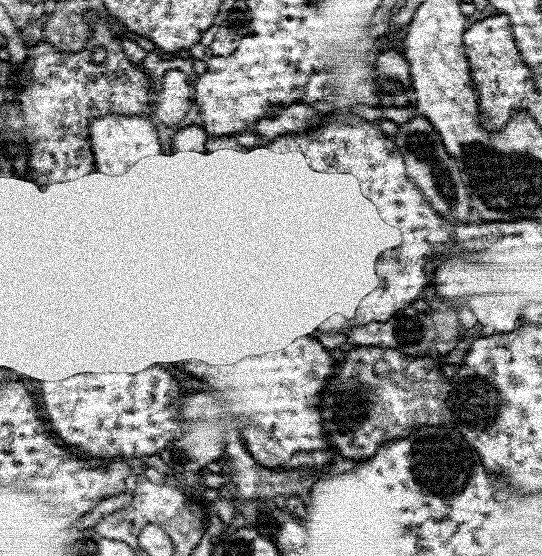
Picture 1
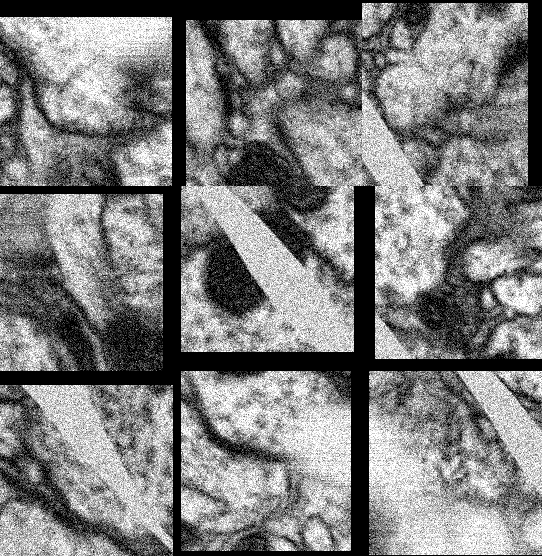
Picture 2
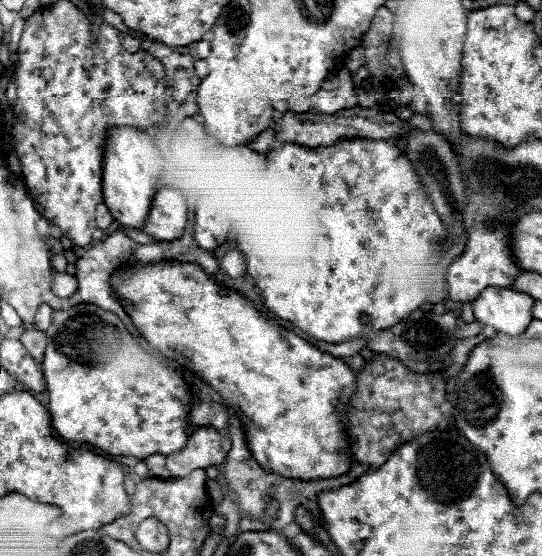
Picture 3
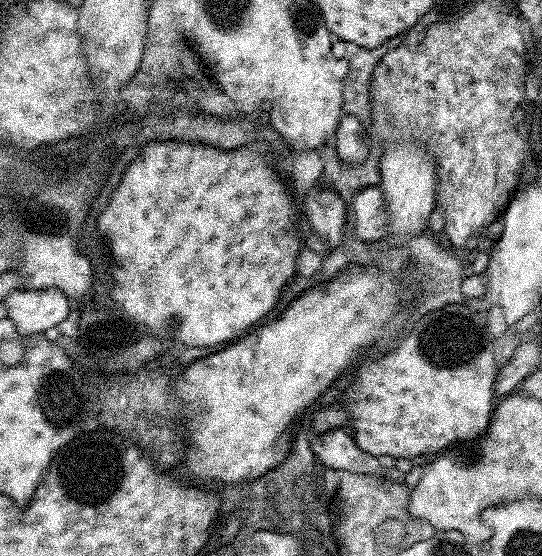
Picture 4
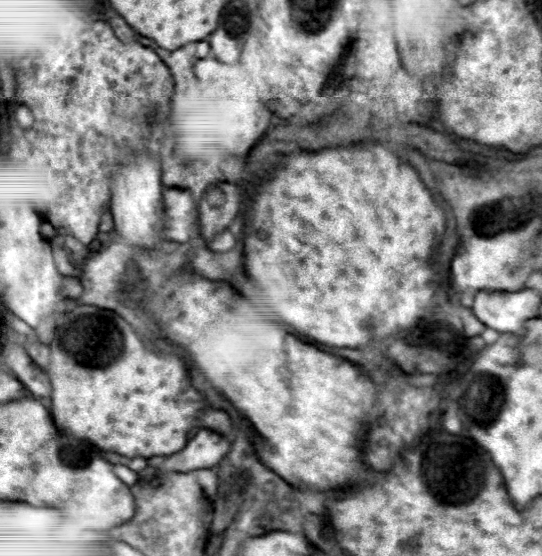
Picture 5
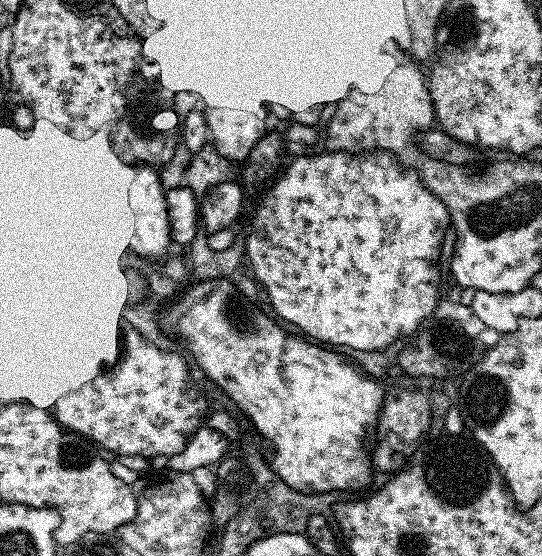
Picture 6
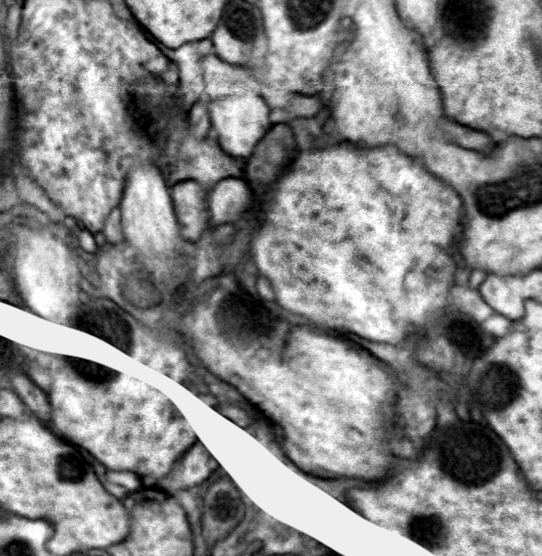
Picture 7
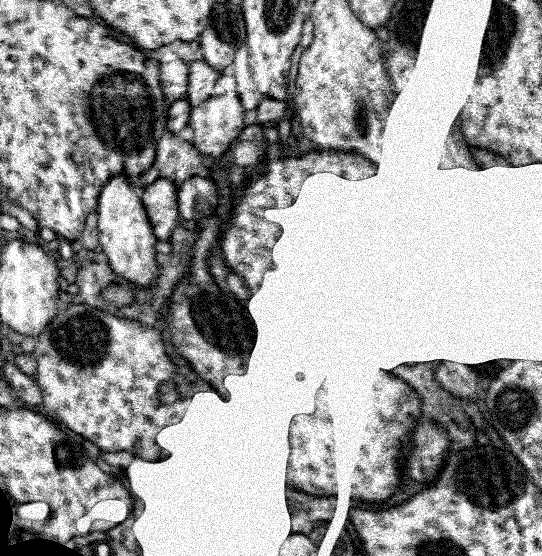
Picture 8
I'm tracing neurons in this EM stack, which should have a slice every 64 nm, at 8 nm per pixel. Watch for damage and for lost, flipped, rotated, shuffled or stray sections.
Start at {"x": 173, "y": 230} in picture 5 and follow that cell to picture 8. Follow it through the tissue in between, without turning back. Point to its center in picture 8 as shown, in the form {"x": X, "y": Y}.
{"x": 160, "y": 200}

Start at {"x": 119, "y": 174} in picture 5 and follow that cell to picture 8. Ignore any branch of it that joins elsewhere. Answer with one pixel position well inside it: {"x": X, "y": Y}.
{"x": 122, "y": 228}

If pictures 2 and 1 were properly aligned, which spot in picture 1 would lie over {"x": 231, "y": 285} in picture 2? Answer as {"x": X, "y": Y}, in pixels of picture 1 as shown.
{"x": 438, "y": 475}

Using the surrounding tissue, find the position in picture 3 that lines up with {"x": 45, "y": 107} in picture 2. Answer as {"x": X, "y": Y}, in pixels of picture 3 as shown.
{"x": 252, "y": 448}

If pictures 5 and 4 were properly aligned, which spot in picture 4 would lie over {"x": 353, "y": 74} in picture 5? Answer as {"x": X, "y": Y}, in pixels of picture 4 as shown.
{"x": 188, "y": 74}

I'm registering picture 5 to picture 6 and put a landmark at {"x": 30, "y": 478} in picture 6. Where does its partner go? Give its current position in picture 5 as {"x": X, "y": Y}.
{"x": 30, "y": 478}

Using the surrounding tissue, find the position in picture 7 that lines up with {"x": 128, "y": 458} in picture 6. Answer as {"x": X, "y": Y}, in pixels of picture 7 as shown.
{"x": 119, "y": 474}

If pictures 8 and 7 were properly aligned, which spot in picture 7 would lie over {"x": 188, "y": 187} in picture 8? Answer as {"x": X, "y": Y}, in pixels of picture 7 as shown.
{"x": 222, "y": 189}

